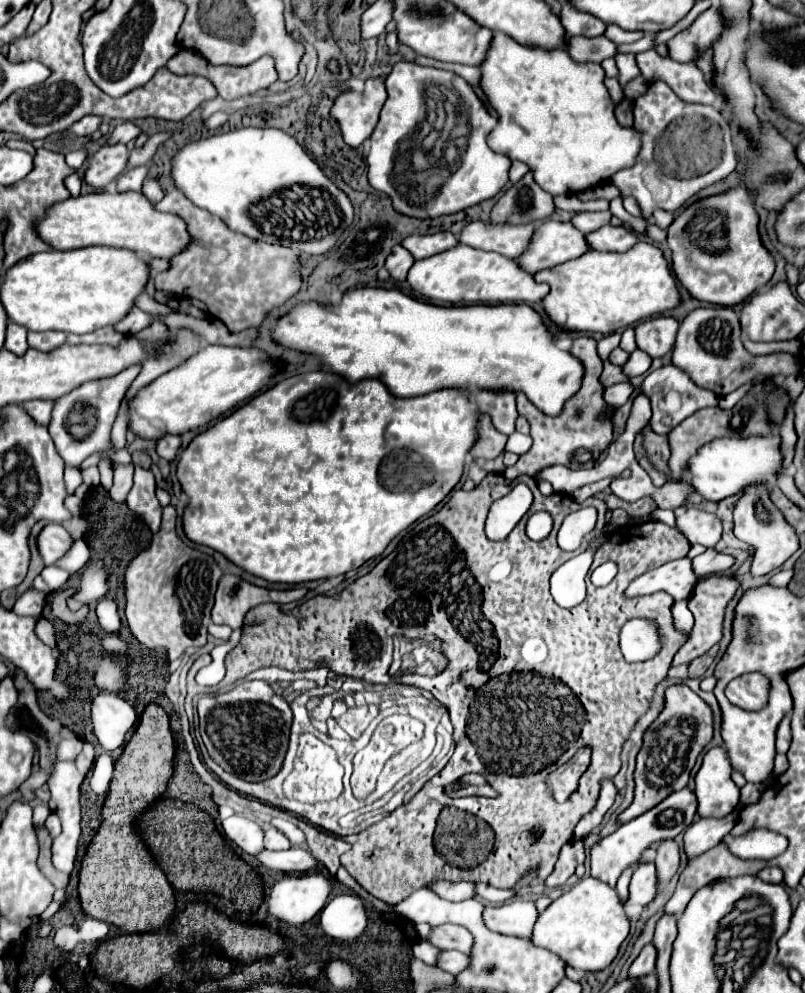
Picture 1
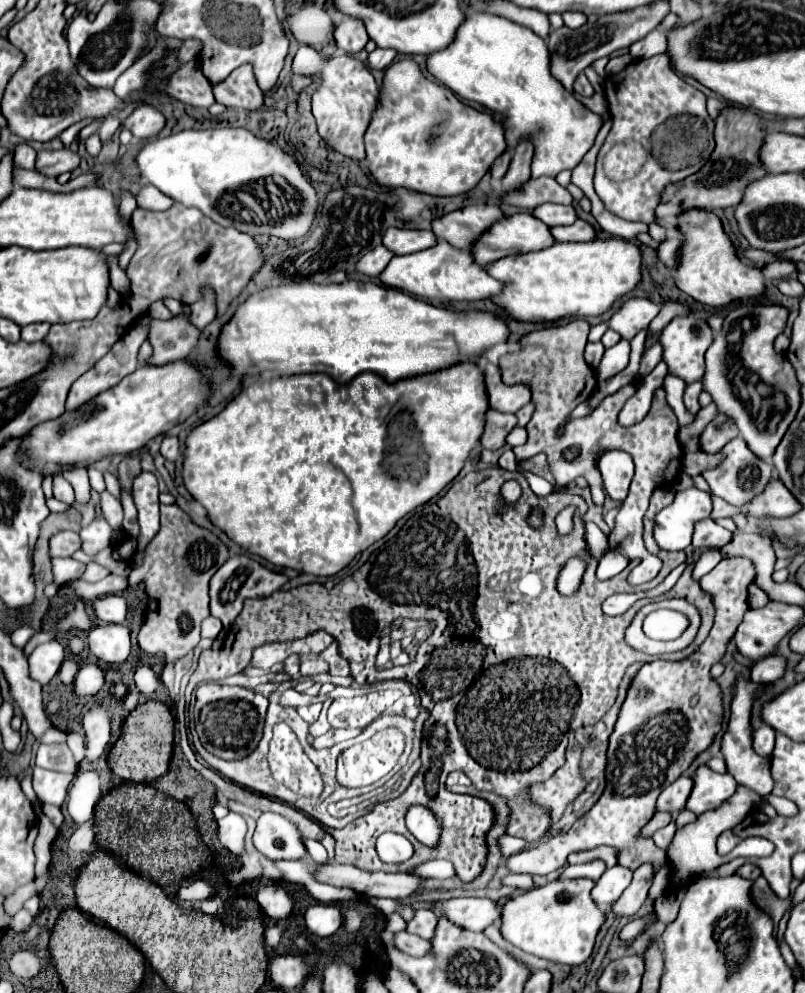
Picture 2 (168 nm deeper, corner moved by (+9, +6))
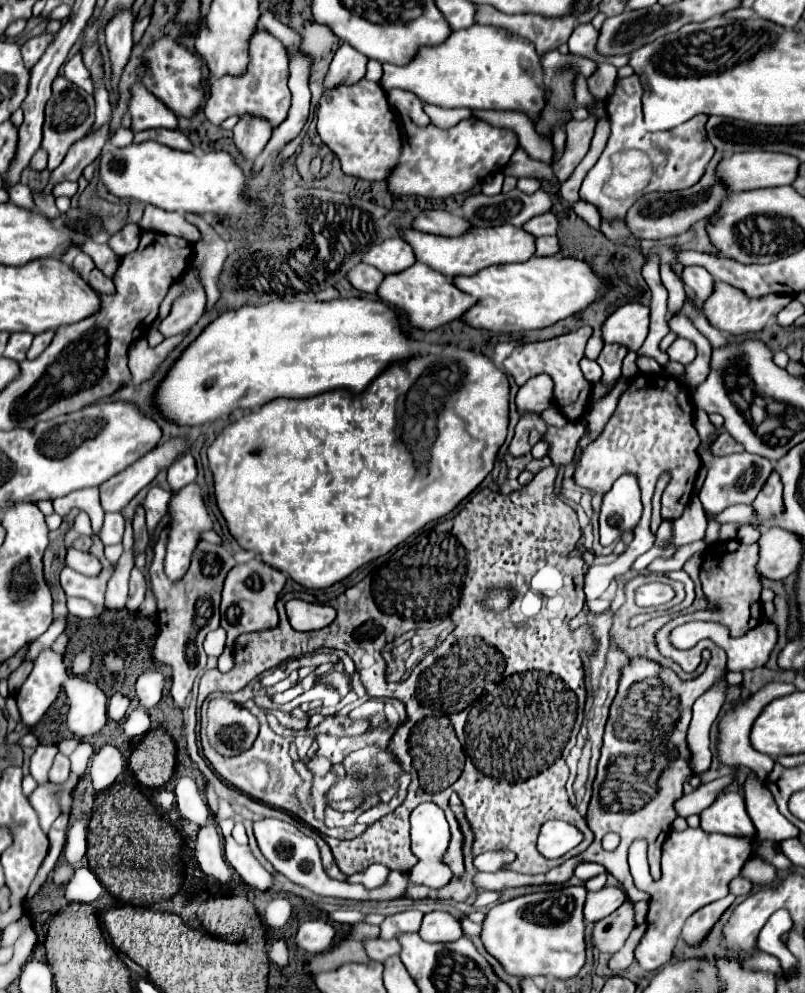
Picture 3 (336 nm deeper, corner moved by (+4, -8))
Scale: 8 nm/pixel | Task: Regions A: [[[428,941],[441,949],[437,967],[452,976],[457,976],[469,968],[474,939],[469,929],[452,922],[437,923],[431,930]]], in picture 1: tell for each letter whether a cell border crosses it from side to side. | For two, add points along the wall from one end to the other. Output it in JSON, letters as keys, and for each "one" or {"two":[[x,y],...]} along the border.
{"A":{"two":[[441,951],[457,950],[469,955]]}}

